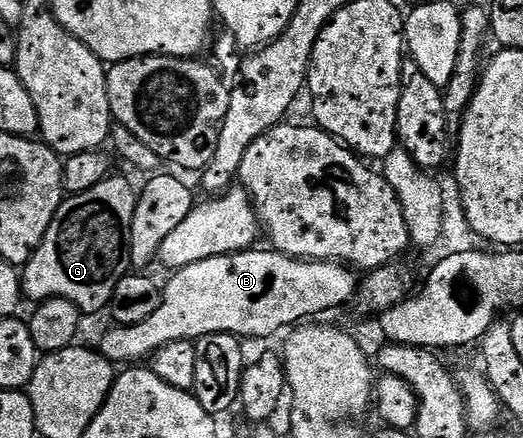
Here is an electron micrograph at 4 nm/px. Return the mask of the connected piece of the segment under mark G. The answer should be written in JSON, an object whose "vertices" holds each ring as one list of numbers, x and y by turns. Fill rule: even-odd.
{"vertices":[[111,176,79,194,70,194,61,204,36,252,20,270,25,297,33,300,72,300,90,316,111,305,116,286,124,275,124,260,130,256,132,216,138,203,136,186,126,178]]}

